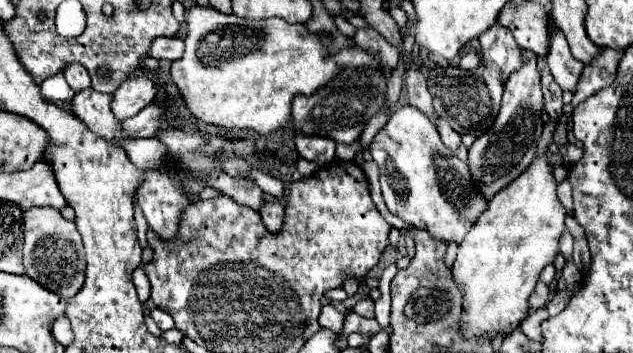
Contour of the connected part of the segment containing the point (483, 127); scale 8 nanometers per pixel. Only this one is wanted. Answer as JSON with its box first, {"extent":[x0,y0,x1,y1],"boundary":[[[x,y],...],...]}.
{"extent":[426,24,524,136],"boundary":[[[494,24],[492,28],[488,28],[488,32],[480,34],[478,40],[480,40],[482,54],[484,54],[484,66],[476,68],[478,76],[474,78],[474,82],[462,82],[464,94],[456,94],[456,68],[452,66],[442,68],[442,76],[440,76],[440,66],[434,66],[432,70],[426,72],[426,80],[428,80],[432,98],[434,98],[436,114],[448,120],[458,134],[472,134],[472,136],[482,136],[484,132],[488,132],[488,128],[492,128],[498,116],[498,110],[500,110],[500,98],[504,92],[504,84],[508,76],[516,68],[520,68],[520,64],[524,62],[520,58],[520,48],[512,32],[504,28],[502,24]]]}

